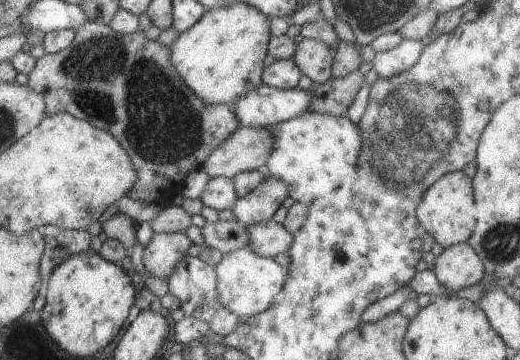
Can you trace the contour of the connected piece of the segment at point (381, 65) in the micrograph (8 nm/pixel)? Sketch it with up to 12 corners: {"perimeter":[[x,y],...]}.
{"perimeter":[[421,41],[376,52],[374,71],[390,79],[415,65]]}

